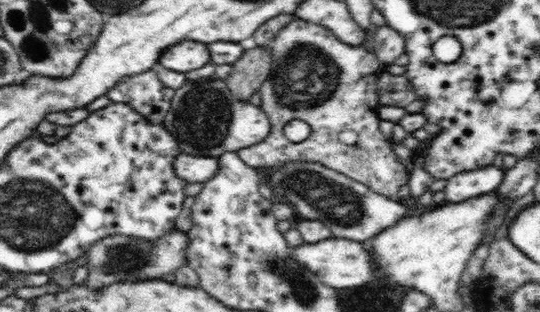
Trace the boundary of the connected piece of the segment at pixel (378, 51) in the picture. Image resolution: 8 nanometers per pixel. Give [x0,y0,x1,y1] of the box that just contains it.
[366,25,405,70]

